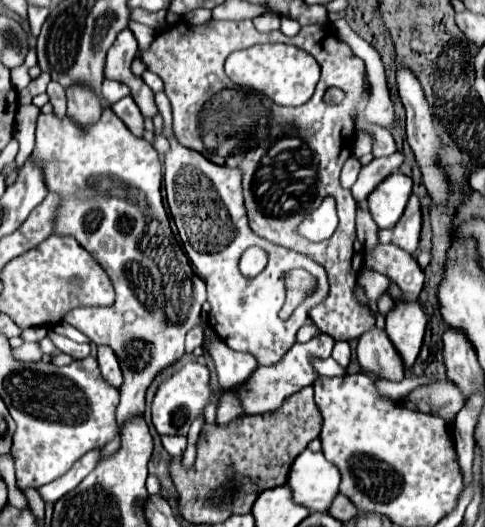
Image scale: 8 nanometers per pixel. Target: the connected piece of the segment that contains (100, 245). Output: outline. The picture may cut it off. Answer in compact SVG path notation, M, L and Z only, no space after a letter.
M105 107L99 121L91 123L89 127L81 129L69 115L65 117L59 117L55 113L39 113L37 117L37 141L35 141L35 149L31 153L31 161L37 163L43 171L43 181L45 181L45 187L51 191L51 193L57 193L59 195L59 205L57 205L57 211L55 211L55 219L53 219L53 233L55 235L71 235L75 237L81 247L85 247L93 259L107 271L113 287L115 287L115 303L107 307L78 307L69 311L63 321L71 323L75 329L79 329L81 333L85 333L95 345L107 345L113 349L113 353L117 355L119 359L119 365L121 365L121 371L123 371L123 385L119 389L121 393L121 401L117 405L117 435L113 441L109 441L105 447L101 447L101 461L103 459L109 459L111 455L115 455L121 447L121 429L123 425L129 421L129 419L135 419L135 417L141 417L143 415L143 409L145 409L145 391L147 387L151 385L151 381L155 379L155 375L165 369L167 365L175 363L181 355L183 355L183 349L185 349L185 335L191 327L195 327L199 323L199 317L201 317L201 307L205 303L205 283L195 275L187 255L181 251L177 239L173 237L171 233L171 227L169 227L169 219L167 219L167 213L165 213L165 207L163 207L163 201L161 201L161 183L163 183L163 175L161 175L161 161L159 161L159 155L157 151L153 149L153 145L141 137L135 137L127 127L125 123L109 109Z

